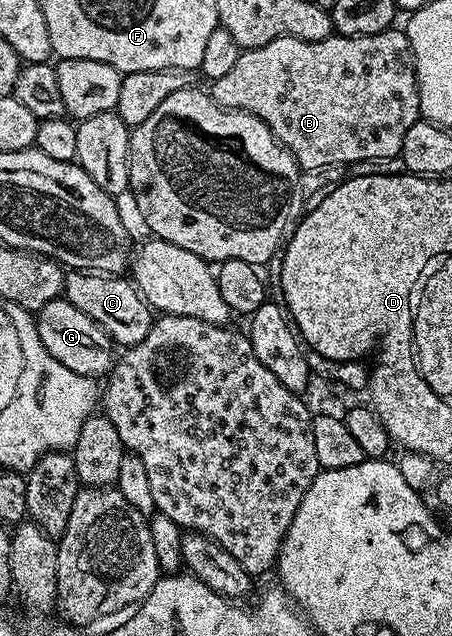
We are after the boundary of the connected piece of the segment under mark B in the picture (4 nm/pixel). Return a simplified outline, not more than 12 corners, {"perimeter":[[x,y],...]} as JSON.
{"perimeter":[[404,29],[271,40],[212,79],[302,171],[396,158]]}

